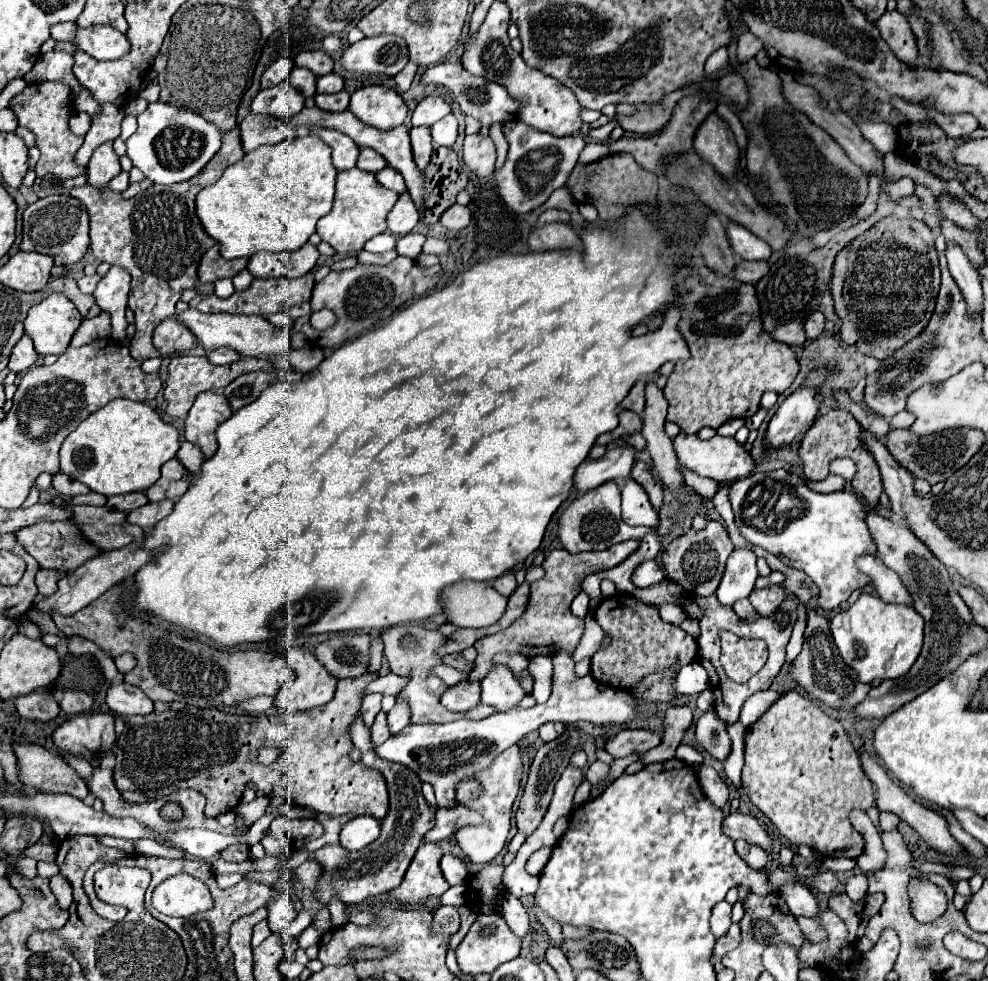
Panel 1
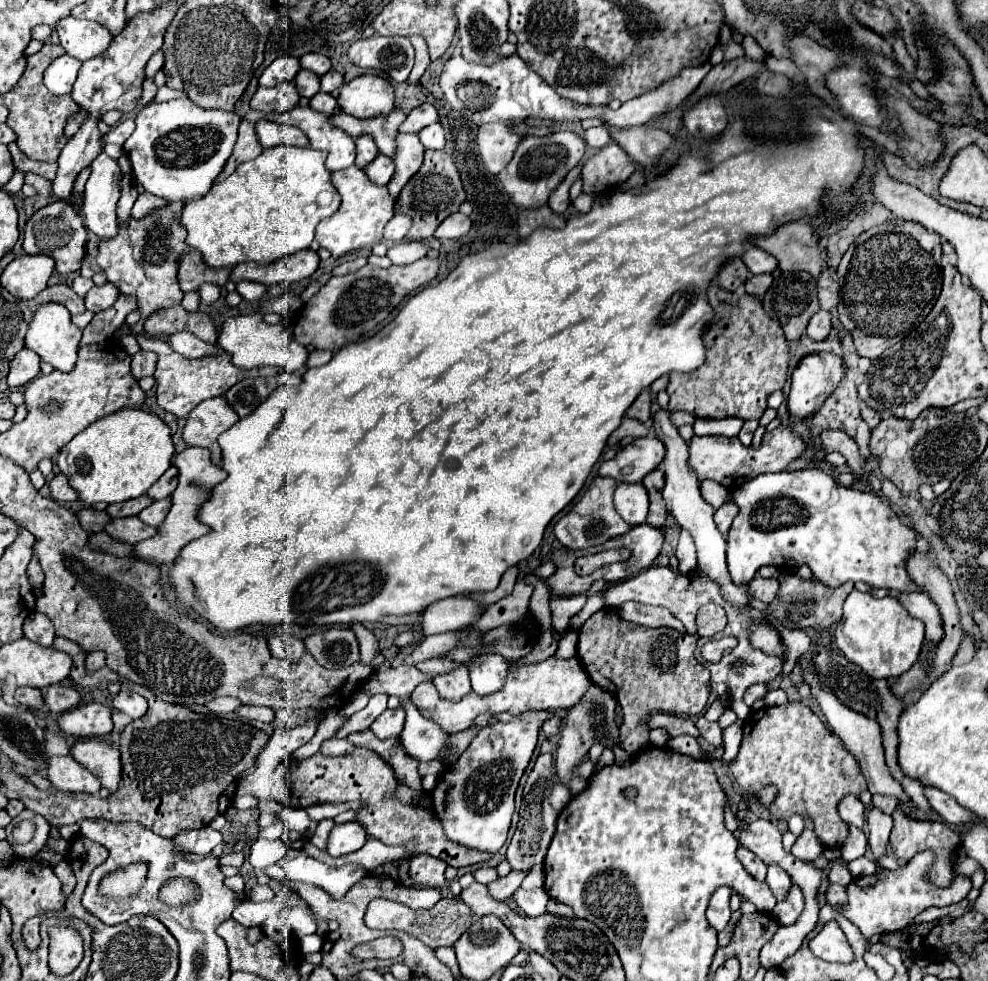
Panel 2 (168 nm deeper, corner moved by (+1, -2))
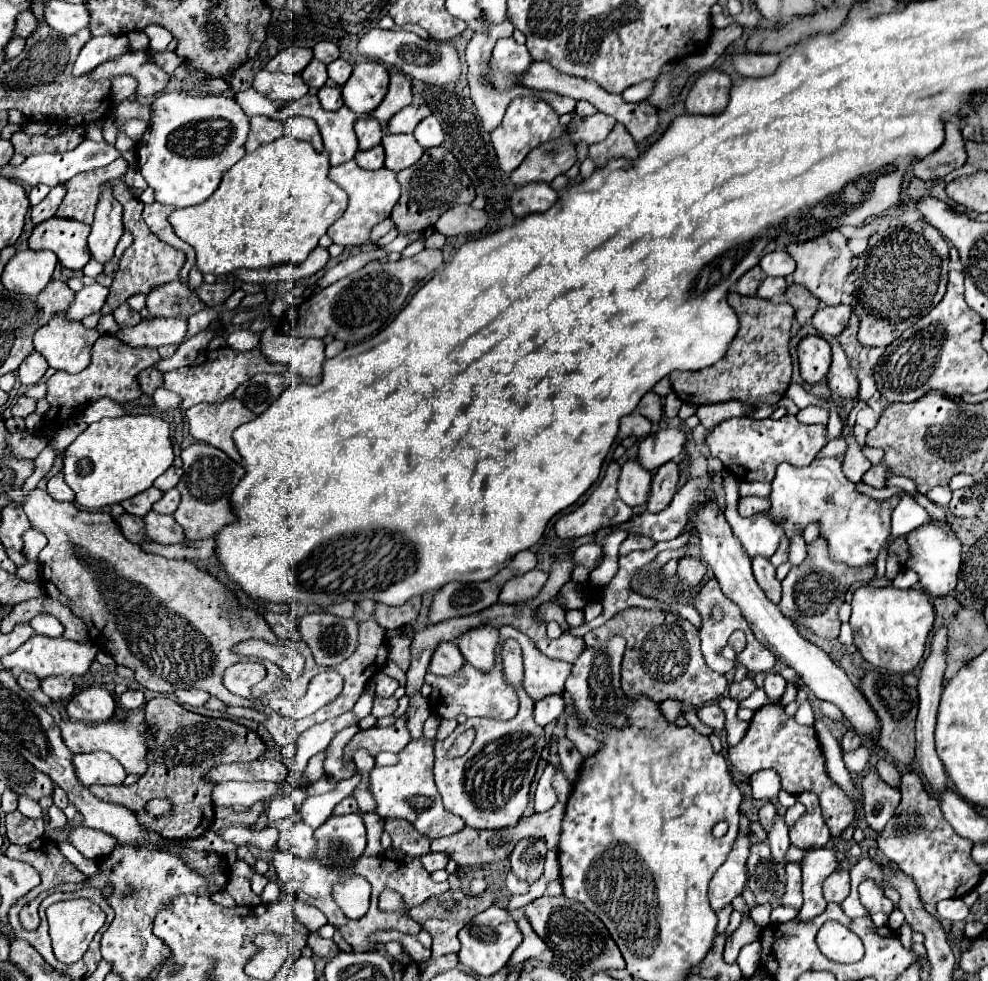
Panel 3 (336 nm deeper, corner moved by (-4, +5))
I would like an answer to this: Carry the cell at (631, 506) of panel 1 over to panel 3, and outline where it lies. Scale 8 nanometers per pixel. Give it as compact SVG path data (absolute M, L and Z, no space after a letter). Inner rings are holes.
M628 459L622 465L622 475L618 481L620 499L626 501L630 507L644 505L648 491L650 491L652 475L638 463L638 459Z

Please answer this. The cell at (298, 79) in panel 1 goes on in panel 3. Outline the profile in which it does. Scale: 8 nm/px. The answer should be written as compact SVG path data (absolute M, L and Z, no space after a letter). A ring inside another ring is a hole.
M312 59L312 63L302 71L302 79L310 85L310 87L324 87L326 81L328 81L328 75L326 75L326 65L318 59Z

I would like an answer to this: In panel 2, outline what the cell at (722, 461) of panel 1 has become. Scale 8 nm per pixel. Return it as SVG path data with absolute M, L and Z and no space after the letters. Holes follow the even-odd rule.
M775 428L773 432L765 432L761 440L761 448L753 450L751 446L743 446L739 438L727 436L693 436L689 440L689 468L697 474L697 480L715 480L725 488L733 490L739 484L765 474L765 472L781 472L785 466L795 460L803 452L803 440L791 432L789 428Z

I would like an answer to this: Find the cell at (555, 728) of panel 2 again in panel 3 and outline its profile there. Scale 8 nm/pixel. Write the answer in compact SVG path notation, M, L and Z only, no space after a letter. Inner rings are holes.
M548 695L546 699L540 699L534 703L534 721L542 727L556 721L564 711L564 699L562 695Z

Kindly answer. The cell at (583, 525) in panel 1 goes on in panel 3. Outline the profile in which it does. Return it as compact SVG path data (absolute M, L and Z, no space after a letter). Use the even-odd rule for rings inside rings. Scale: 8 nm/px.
M612 461L608 467L606 467L606 473L604 473L604 479L600 481L600 485L594 489L594 493L588 497L588 501L578 507L576 511L572 511L570 515L566 517L560 517L556 523L554 523L554 529L556 529L556 535L560 539L576 539L576 537L582 537L582 535L590 535L590 533L596 533L600 529L606 529L606 527L614 527L618 523L624 523L624 521L630 521L632 517L632 507L628 507L616 493L616 483L618 483L618 475L620 475L620 465L616 461Z

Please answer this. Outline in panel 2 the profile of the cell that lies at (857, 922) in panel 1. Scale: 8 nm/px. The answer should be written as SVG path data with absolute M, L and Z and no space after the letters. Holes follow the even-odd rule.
M959 848L951 860L951 868L953 868L953 878L951 884L945 888L933 886L933 882L929 882L929 870L933 868L935 862L935 854L931 850L917 854L911 862L907 862L905 866L901 866L897 872L885 872L885 876L865 876L865 878L855 878L849 886L847 886L847 904L839 906L839 914L845 916L847 920L851 920L865 938L871 938L875 934L881 932L891 932L891 930L901 930L907 924L913 922L913 918L917 914L921 914L925 908L929 906L949 906L955 902L961 902L969 890L971 890L971 880L967 876L963 876L957 868L959 862L963 862L965 858L965 850Z

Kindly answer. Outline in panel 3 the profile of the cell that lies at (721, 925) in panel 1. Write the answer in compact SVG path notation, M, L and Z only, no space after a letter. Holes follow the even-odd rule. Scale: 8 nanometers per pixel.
M746 829L746 831L740 831L726 863L718 867L718 871L714 873L710 881L708 899L714 911L722 909L724 905L728 905L734 897L738 897L744 891L748 855L750 855L750 831Z

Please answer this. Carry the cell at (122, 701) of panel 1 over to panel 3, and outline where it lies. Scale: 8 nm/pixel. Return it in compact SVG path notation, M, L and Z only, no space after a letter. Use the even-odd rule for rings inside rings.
M128 689L128 691L120 697L120 703L122 703L126 709L140 709L140 707L146 703L144 691L142 691L142 689Z

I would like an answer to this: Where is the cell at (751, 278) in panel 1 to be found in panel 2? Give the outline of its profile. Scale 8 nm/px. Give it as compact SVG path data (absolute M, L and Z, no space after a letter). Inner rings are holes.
M757 274L757 276L751 276L747 278L745 282L745 292L753 294L753 296L763 296L767 292L767 288L771 286L773 282L773 276L771 274Z

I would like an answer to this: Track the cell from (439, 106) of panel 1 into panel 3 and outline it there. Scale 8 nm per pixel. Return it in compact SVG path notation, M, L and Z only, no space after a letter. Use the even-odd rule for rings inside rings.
M426 105L404 107L402 111L398 111L398 115L390 117L390 123L386 125L386 133L412 133L414 127L428 115L430 109Z

